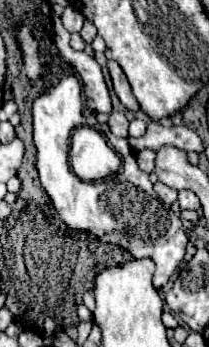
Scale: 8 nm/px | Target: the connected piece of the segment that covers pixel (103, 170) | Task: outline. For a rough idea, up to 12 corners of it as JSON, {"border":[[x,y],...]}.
{"border":[[91,127],[73,133],[69,159],[83,181],[115,173],[121,159]]}

